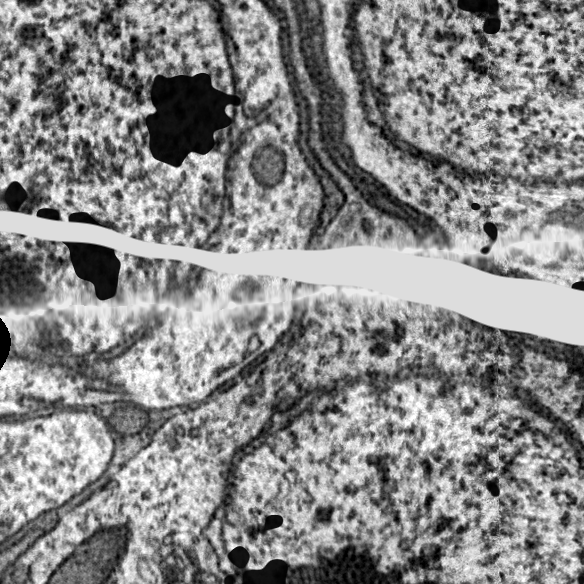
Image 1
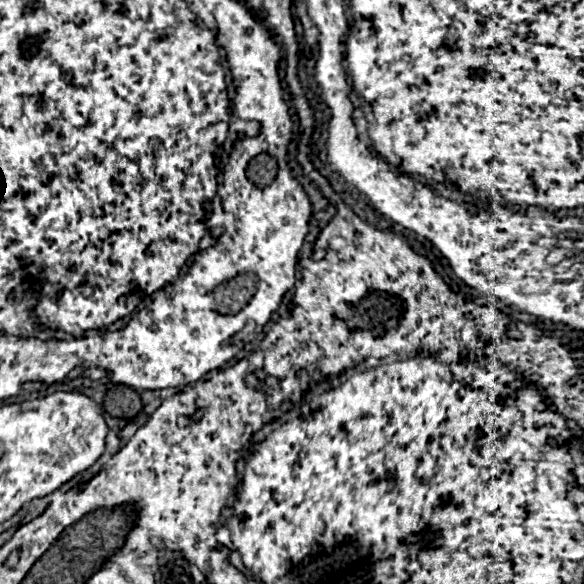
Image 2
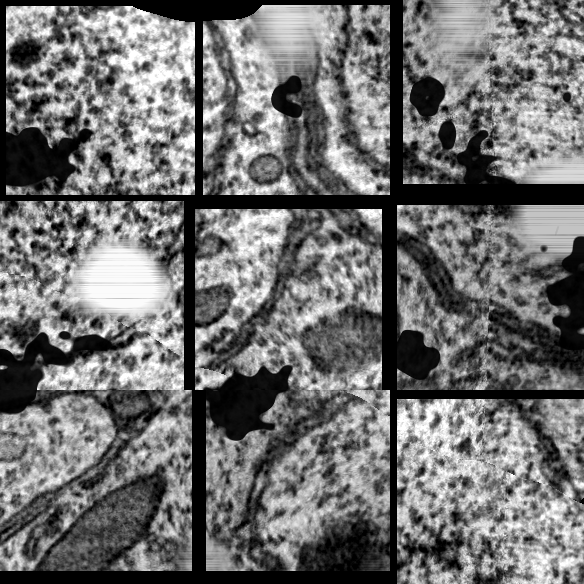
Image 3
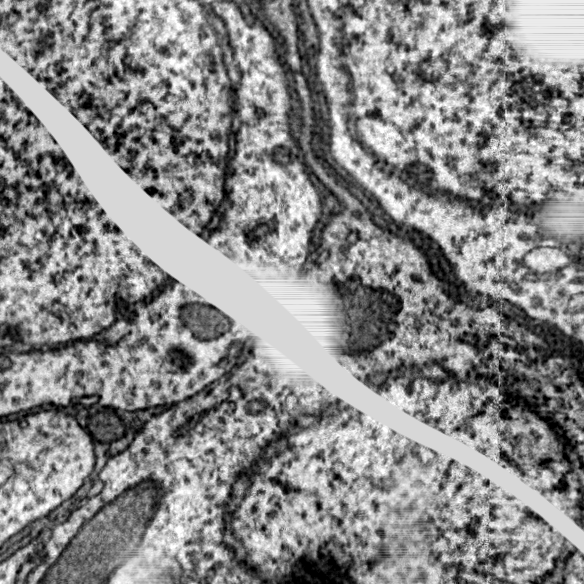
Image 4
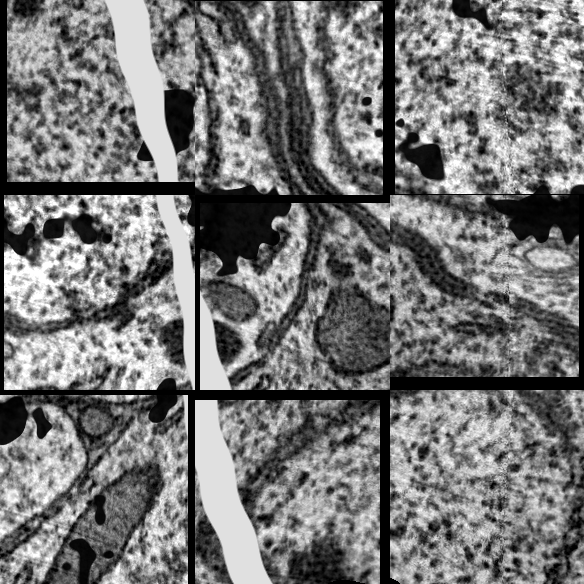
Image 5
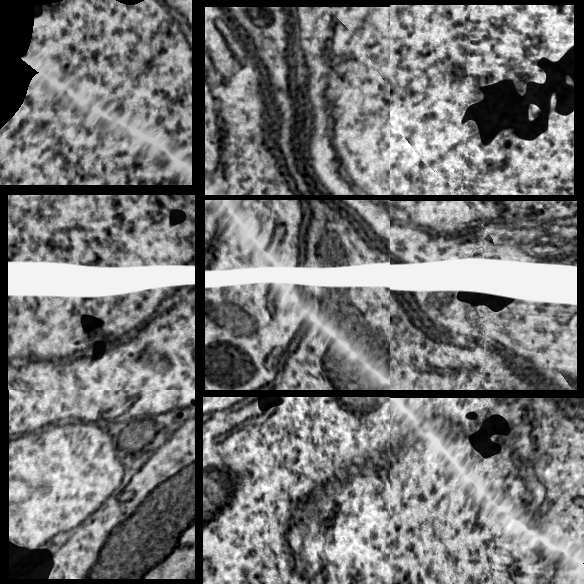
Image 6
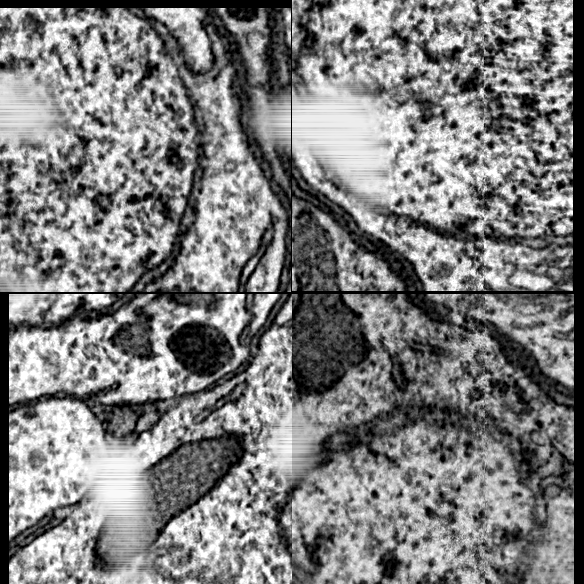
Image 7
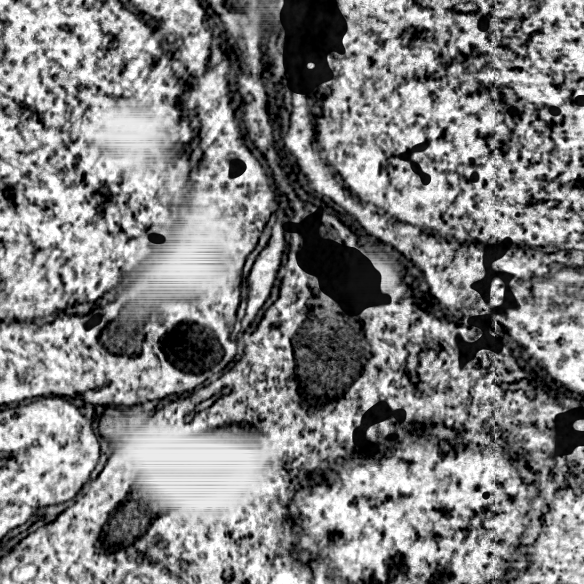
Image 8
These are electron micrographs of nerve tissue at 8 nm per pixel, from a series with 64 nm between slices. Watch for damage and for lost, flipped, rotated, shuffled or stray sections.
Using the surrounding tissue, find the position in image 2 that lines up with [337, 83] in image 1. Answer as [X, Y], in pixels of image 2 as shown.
[337, 100]

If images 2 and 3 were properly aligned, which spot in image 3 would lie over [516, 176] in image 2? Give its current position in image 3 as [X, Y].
[513, 145]

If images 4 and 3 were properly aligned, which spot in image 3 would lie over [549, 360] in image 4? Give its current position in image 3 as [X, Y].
[532, 365]

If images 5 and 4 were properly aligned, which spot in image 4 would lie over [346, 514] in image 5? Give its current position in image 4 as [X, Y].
[341, 530]

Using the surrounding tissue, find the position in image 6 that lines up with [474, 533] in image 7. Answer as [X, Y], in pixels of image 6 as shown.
[483, 569]

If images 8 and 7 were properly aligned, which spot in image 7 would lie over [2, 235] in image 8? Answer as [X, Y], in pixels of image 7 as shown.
[0, 242]

